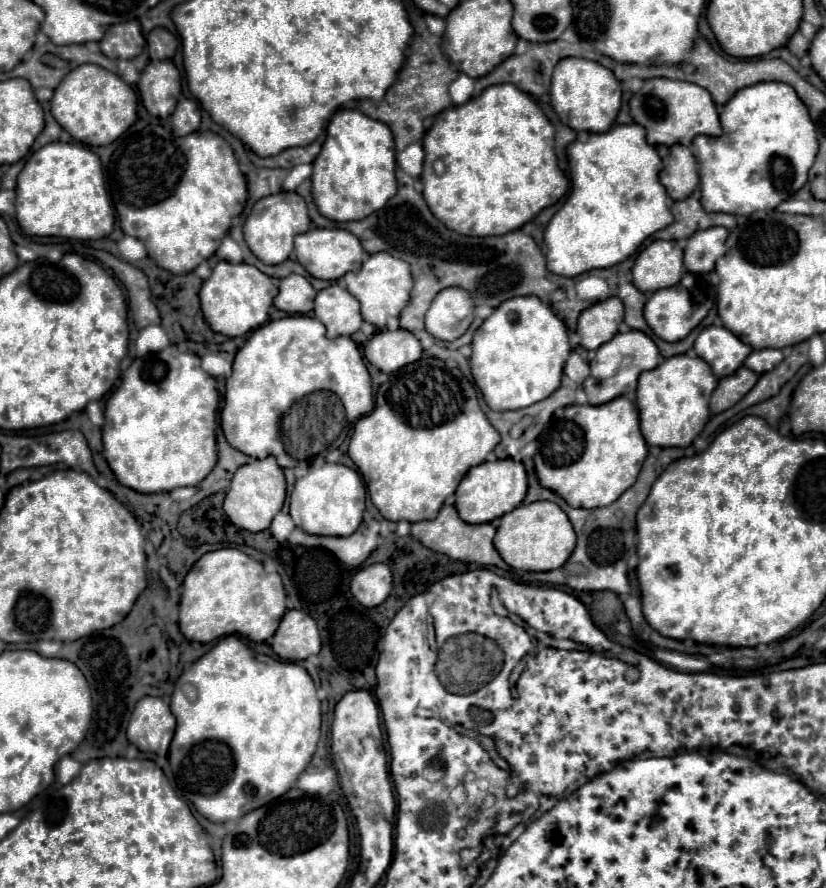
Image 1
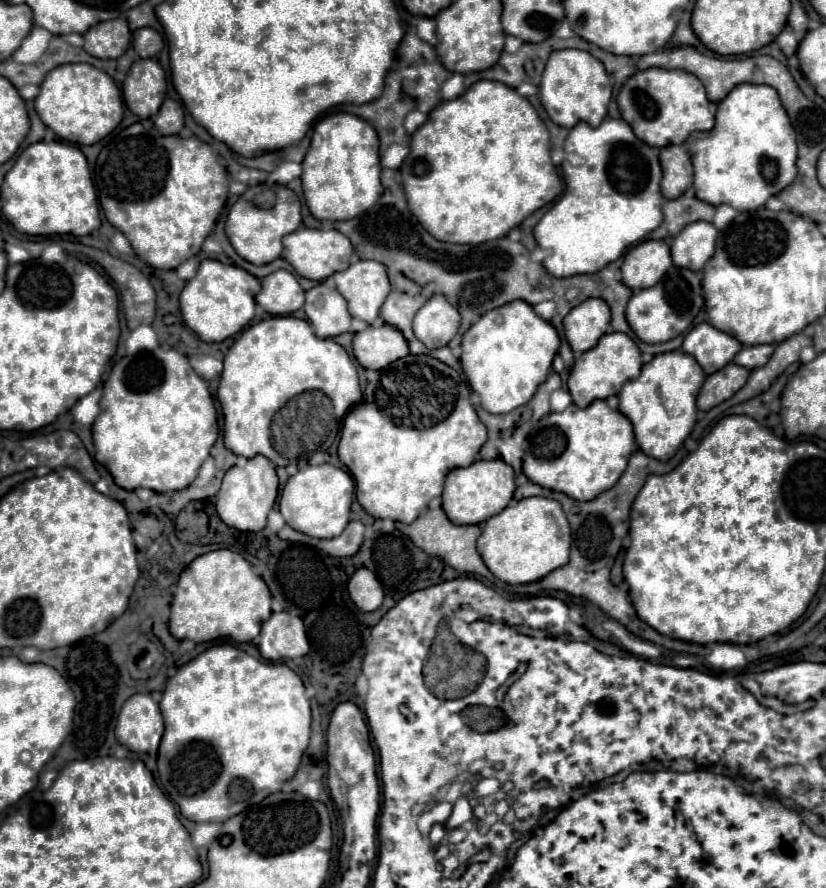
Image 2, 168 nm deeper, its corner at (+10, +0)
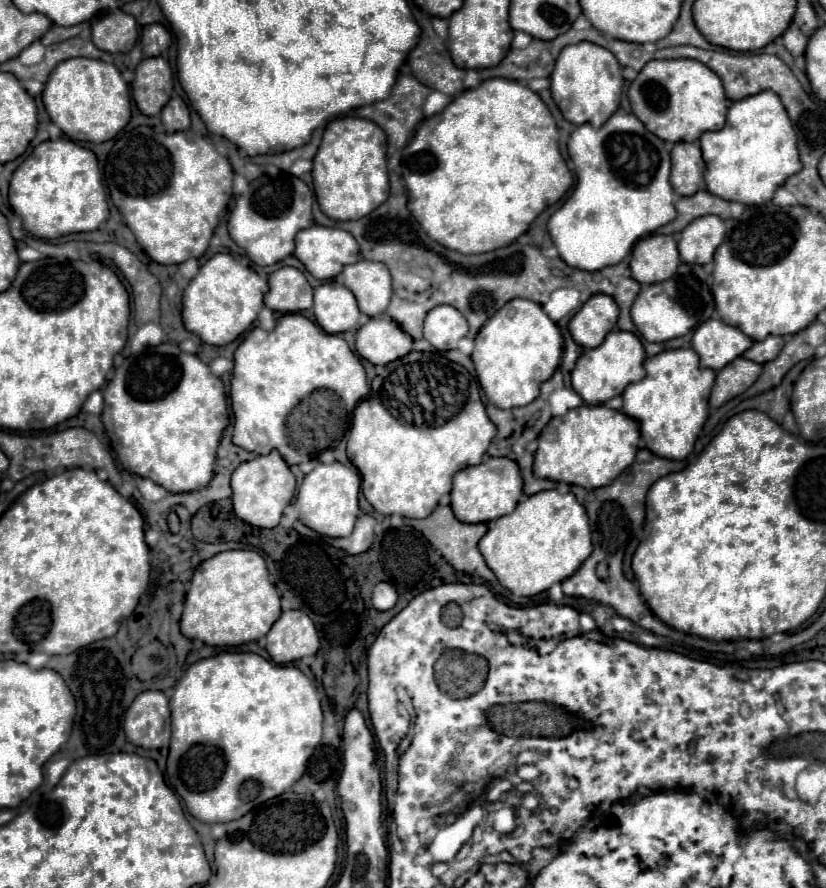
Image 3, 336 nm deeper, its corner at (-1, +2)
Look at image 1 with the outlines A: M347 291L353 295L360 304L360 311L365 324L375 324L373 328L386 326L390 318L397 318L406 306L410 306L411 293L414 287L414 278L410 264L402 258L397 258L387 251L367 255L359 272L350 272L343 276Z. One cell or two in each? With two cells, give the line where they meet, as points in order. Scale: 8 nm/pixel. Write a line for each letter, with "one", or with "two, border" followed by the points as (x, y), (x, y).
A: one

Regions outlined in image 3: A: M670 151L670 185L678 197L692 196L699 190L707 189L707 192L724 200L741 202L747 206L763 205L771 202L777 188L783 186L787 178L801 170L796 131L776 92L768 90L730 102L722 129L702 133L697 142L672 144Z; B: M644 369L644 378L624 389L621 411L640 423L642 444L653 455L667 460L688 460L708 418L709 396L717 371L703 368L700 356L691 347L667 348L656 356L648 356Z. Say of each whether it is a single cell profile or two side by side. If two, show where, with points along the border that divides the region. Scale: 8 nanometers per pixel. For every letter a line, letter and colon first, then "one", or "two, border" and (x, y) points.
A: two, border (699, 141), (698, 144), (703, 159), (702, 173), (705, 188)
B: one

